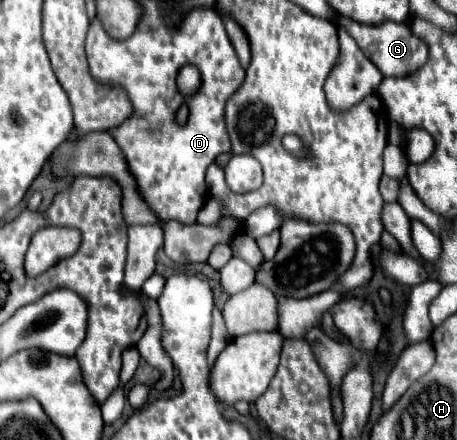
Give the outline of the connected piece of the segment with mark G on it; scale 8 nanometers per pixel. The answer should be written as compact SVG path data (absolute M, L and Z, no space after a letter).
M339 16L337 24L347 28L347 32L359 44L363 54L379 68L379 72L383 72L383 76L407 76L417 68L421 68L429 56L425 40L419 40L403 22L397 24L387 20L379 26L365 26L365 24L355 24L355 20L347 20L347 16Z

